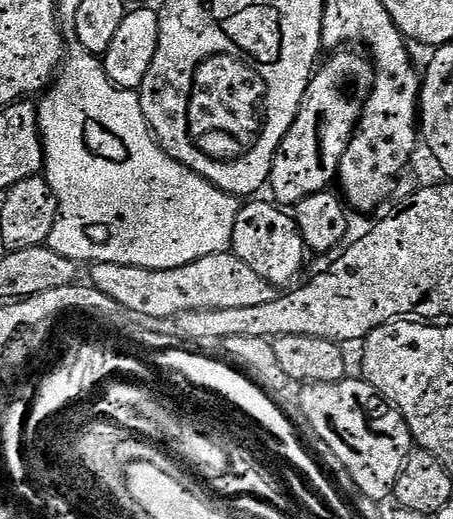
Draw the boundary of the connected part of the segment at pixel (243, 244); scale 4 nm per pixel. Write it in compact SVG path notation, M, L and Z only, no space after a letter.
M263 198L252 199L240 207L237 222L233 222L230 251L234 252L237 258L241 258L245 266L253 266L253 270L257 270L257 274L261 274L261 278L265 278L270 284L290 285L295 282L290 280L298 278L299 271L303 268L303 256L305 257L299 227L290 211L274 202L266 204L259 199Z

